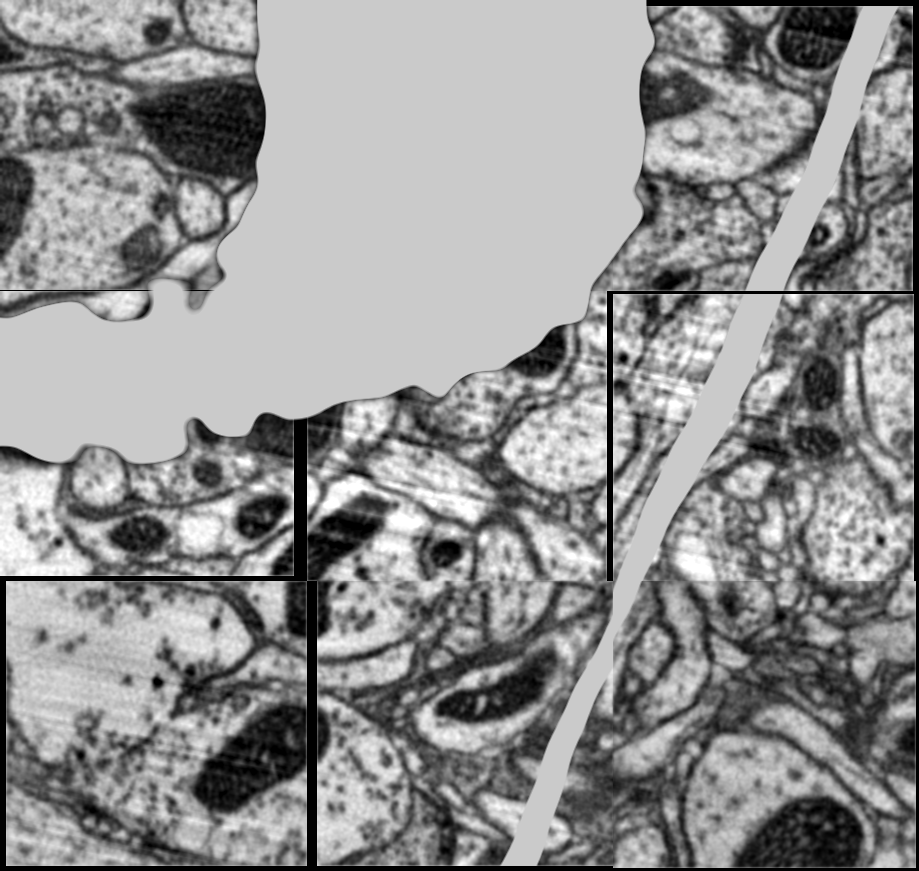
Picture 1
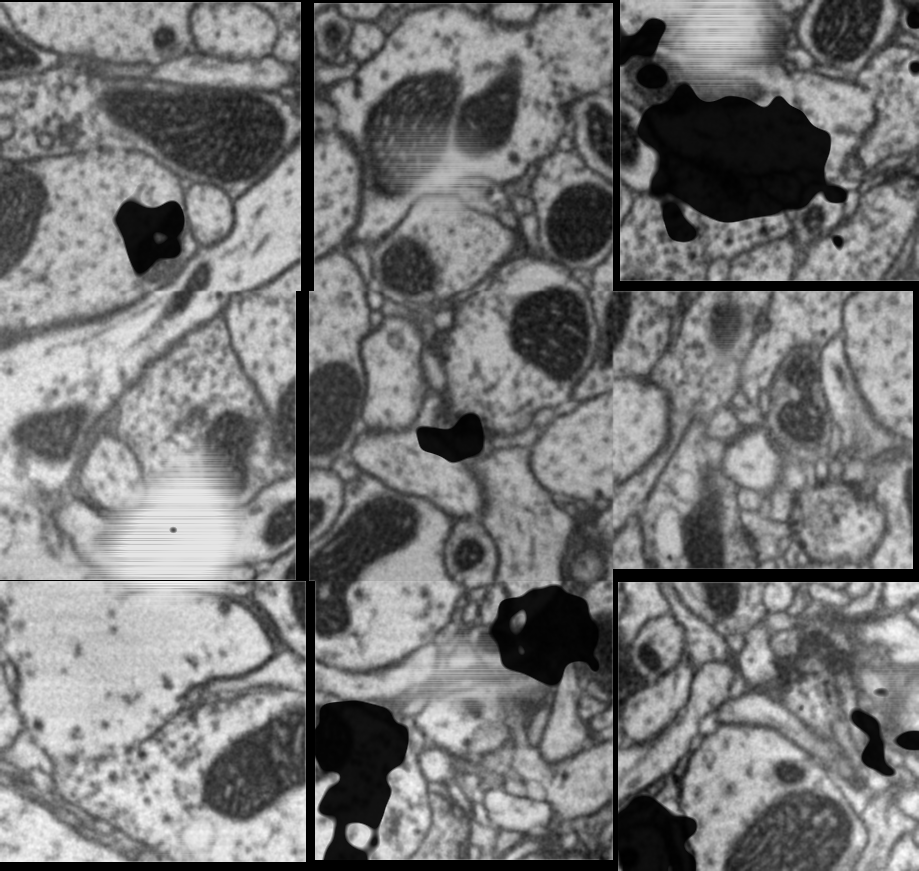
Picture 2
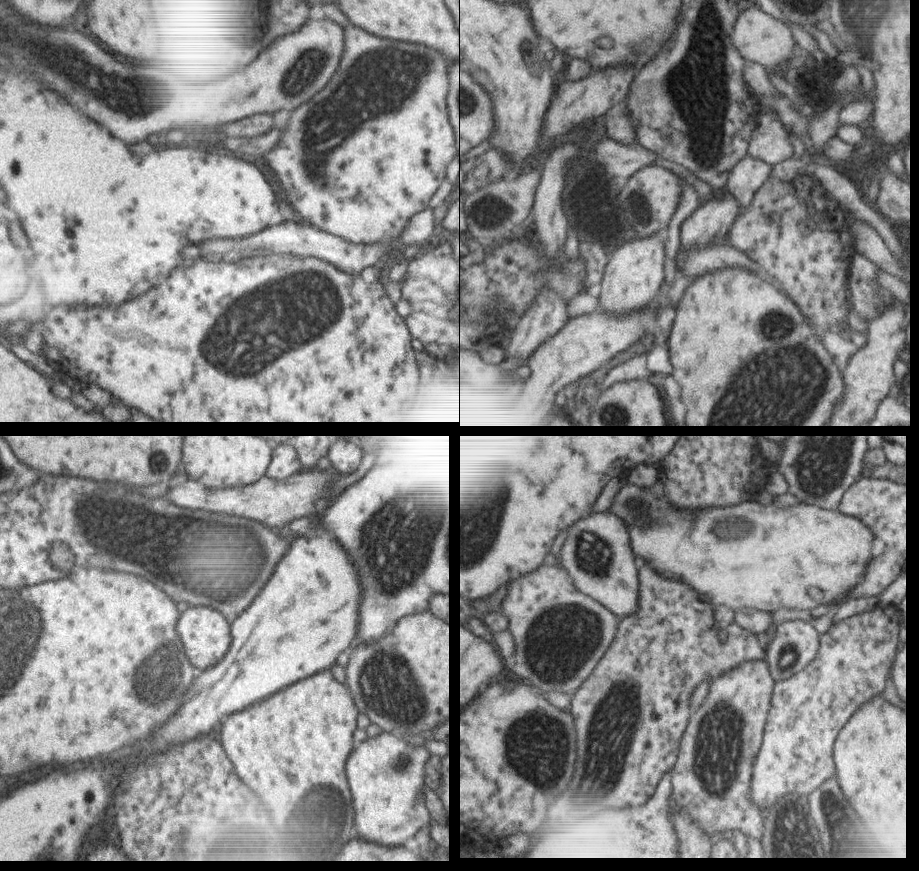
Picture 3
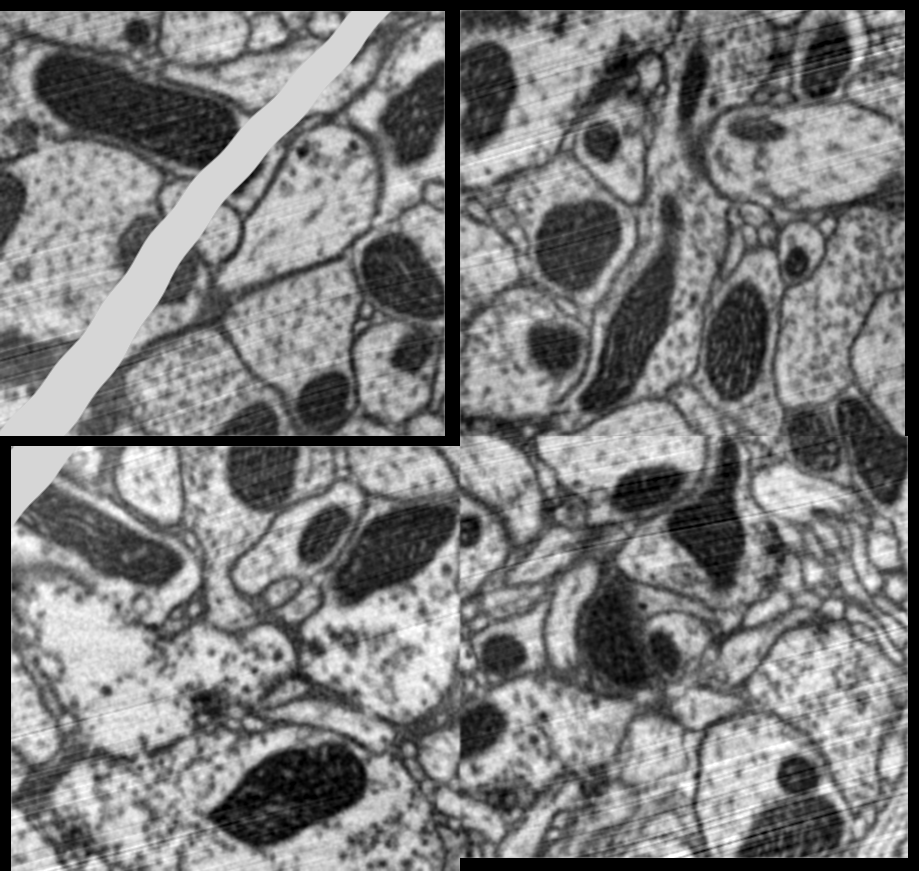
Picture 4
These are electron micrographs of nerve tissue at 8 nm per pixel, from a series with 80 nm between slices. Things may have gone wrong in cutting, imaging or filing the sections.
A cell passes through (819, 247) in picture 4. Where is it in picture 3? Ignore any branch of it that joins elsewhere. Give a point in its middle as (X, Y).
(793, 645)

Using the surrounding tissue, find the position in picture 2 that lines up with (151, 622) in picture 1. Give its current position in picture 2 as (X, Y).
(157, 623)

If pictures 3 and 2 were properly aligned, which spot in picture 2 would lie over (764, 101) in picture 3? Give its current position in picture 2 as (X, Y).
(767, 534)

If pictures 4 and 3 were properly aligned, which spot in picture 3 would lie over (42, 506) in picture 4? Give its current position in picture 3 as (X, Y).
(12, 30)

